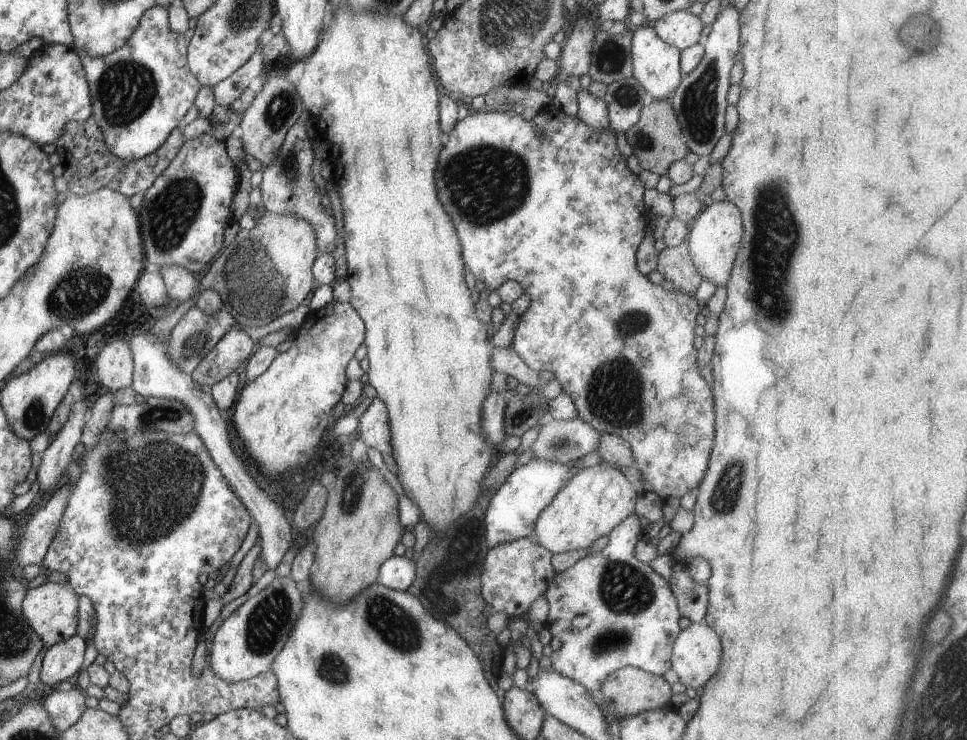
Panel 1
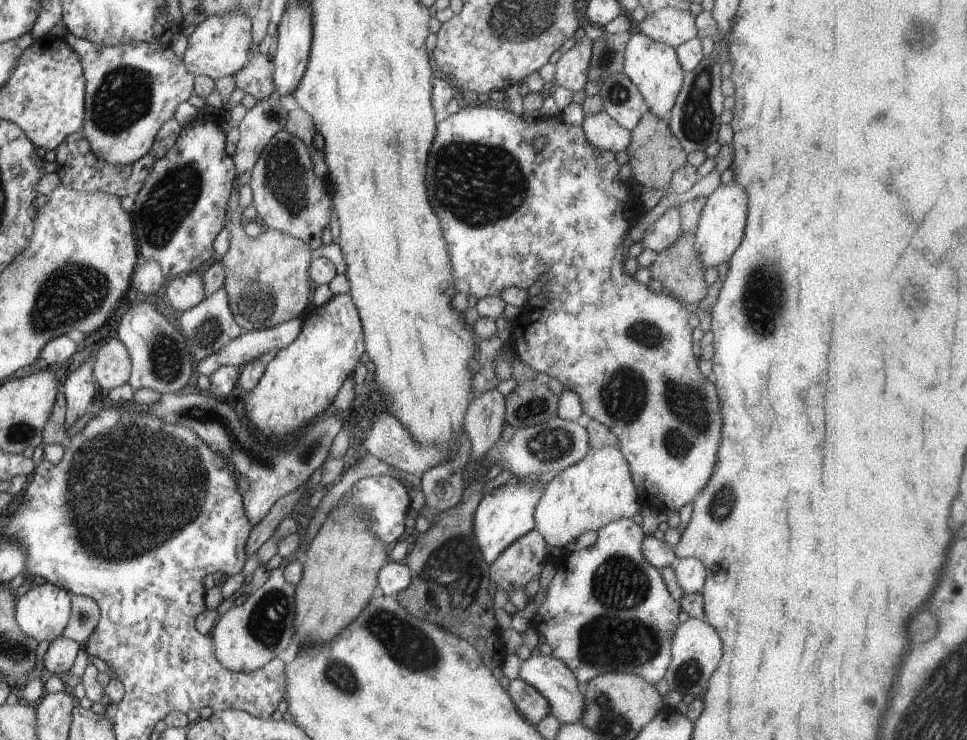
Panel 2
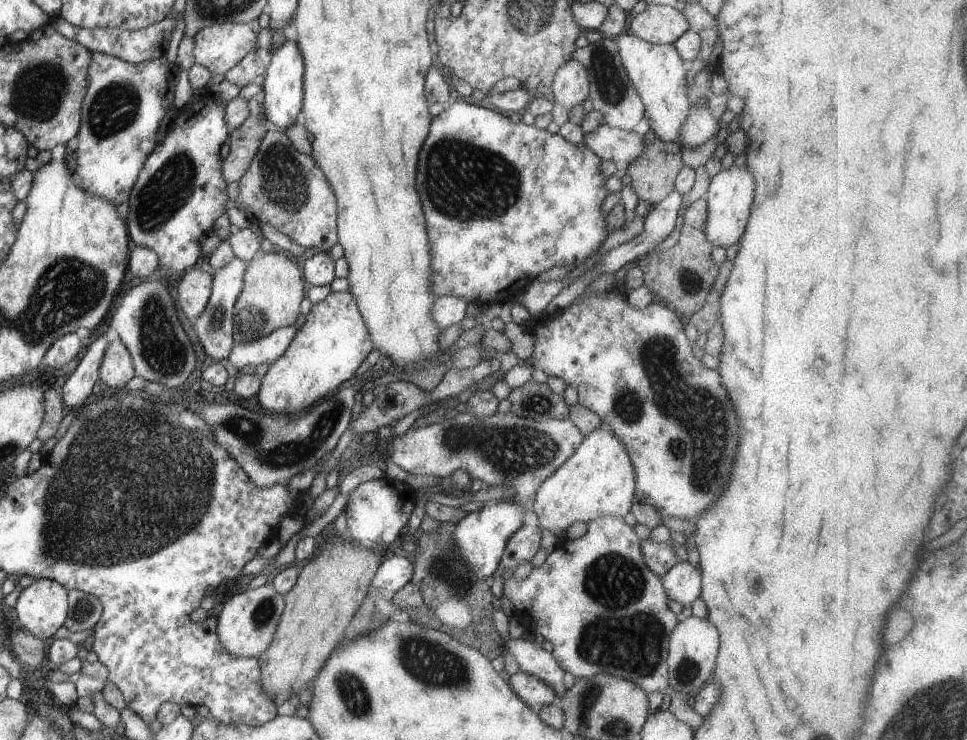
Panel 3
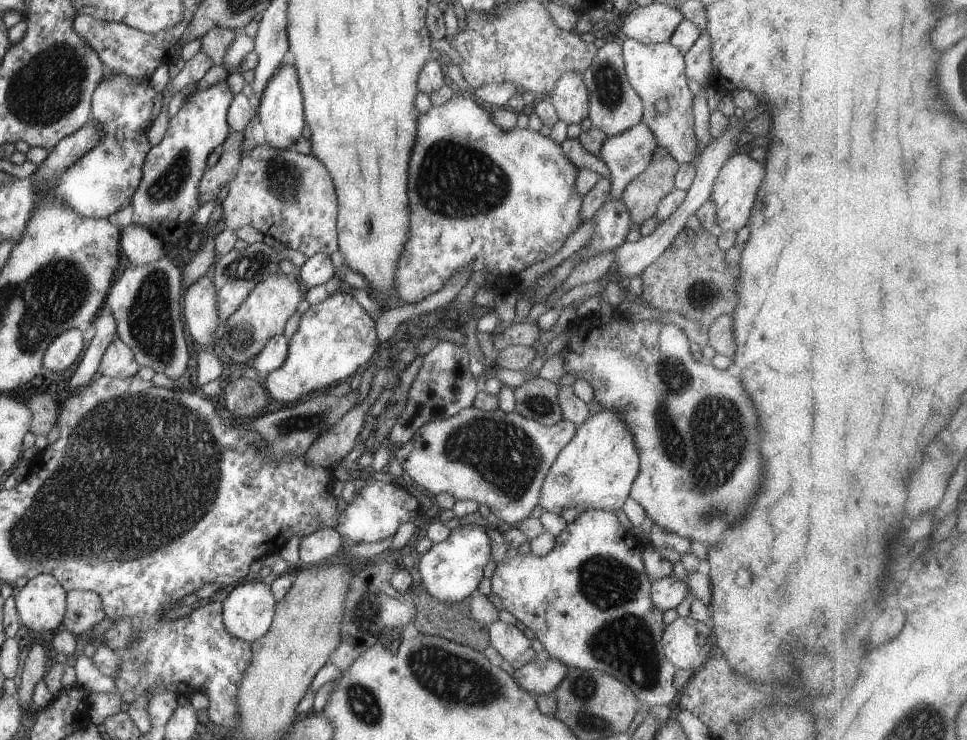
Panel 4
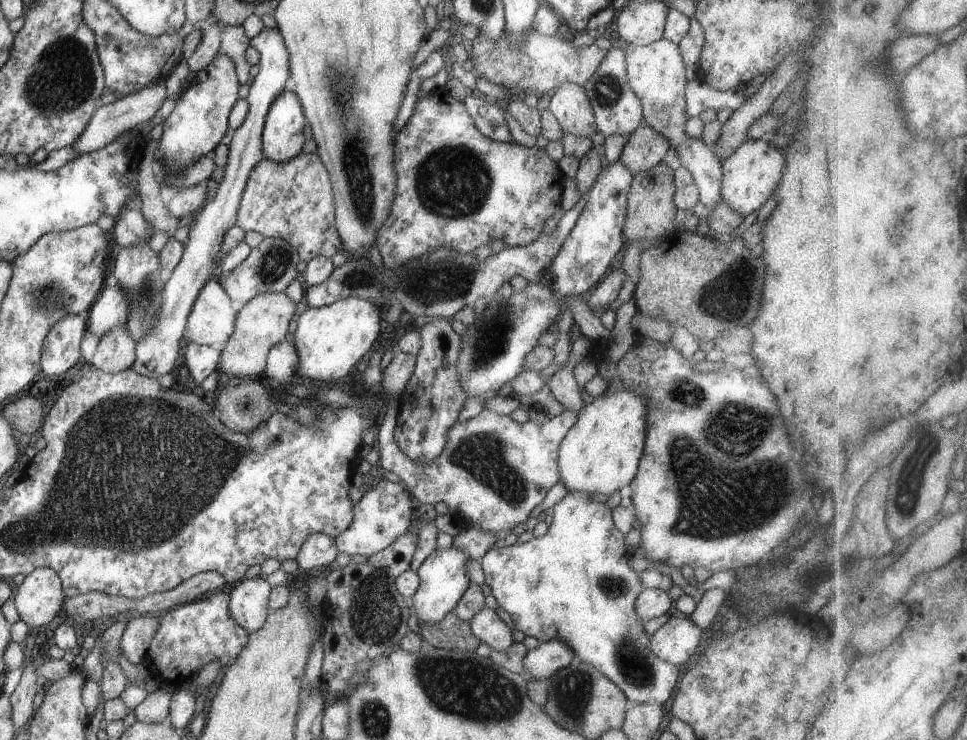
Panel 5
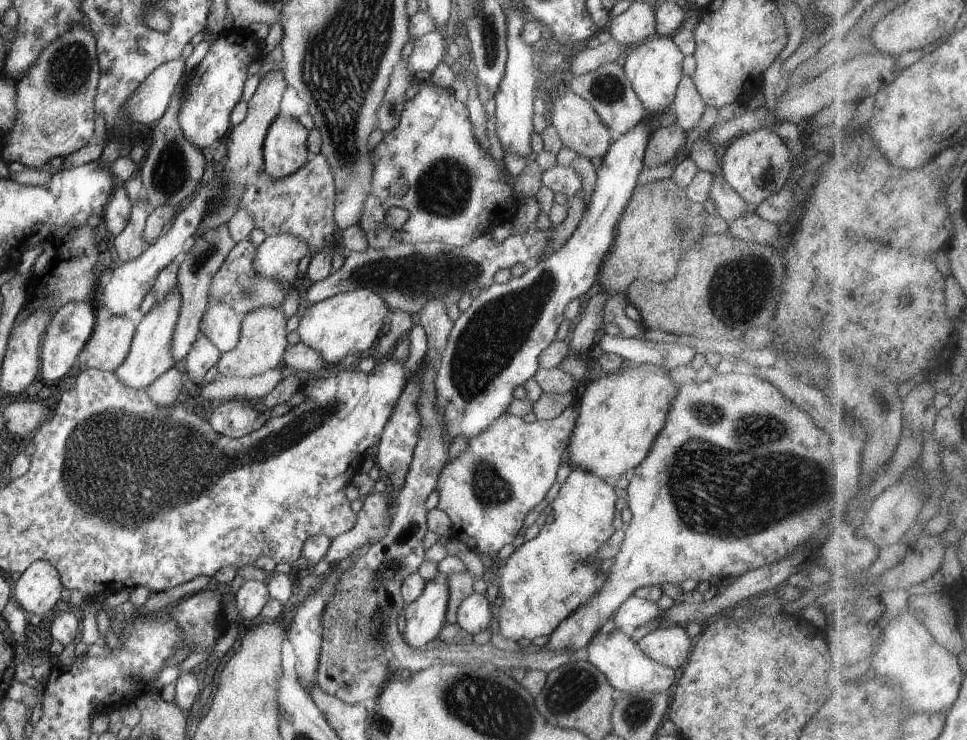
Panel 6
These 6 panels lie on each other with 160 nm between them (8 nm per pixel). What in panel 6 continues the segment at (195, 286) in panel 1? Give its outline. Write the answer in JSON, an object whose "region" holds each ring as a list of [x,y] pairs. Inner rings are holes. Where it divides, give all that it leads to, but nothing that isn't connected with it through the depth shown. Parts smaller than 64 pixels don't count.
{"region":[[[209,300],[202,317],[200,336],[210,339],[221,353],[237,345],[243,317],[226,303]]]}

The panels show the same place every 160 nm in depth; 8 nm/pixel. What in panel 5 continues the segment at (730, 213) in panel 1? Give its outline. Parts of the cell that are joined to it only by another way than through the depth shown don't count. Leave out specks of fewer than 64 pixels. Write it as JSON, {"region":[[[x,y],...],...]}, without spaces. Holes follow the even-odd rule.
{"region":[[[748,139],[744,141],[731,154],[722,165],[721,178],[721,200],[726,203],[734,212],[741,214],[744,218],[748,214],[757,212],[759,208],[768,202],[780,182],[785,165],[783,149],[772,147],[768,140]]]}

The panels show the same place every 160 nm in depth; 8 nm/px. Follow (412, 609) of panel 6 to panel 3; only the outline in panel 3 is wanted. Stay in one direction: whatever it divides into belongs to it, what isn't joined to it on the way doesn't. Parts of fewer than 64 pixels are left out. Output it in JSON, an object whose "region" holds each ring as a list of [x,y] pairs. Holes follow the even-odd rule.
{"region":[[[500,501],[493,506],[484,505],[478,512],[468,513],[460,519],[455,528],[455,545],[459,557],[467,562],[484,580],[490,581],[494,571],[499,567],[506,543],[522,525],[527,508],[519,505],[516,501]]]}

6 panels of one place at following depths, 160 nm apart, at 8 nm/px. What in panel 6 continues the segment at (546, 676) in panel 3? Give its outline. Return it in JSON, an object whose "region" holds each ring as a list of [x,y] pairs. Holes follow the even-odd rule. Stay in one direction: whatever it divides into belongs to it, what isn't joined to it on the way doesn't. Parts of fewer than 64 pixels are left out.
{"region":[[[471,594],[458,607],[457,623],[471,635],[490,629],[492,608],[486,597],[486,594]]]}

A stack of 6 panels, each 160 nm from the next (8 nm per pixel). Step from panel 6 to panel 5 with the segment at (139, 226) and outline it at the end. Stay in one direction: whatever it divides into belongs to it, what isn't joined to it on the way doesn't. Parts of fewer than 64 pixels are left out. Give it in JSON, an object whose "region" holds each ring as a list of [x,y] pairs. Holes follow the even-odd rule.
{"region":[[[147,240],[131,247],[123,247],[113,262],[114,272],[111,272],[110,282],[121,287],[129,300],[129,313],[125,328],[137,343],[148,334],[148,331],[152,330],[158,320],[165,287],[162,281],[163,266]]]}

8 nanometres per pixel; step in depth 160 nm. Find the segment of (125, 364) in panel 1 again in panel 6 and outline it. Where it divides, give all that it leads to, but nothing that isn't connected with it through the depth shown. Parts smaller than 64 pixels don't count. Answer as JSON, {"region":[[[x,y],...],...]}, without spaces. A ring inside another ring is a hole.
{"region":[[[120,315],[98,321],[85,344],[90,356],[83,367],[115,372],[130,350],[136,327],[135,319]]]}

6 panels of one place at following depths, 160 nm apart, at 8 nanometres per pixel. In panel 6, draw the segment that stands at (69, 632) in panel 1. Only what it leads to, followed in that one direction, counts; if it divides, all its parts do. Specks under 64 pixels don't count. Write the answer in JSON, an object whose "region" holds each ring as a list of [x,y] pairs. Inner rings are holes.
{"region":[[[34,561],[20,576],[19,580],[12,582],[14,600],[29,614],[43,616],[46,612],[52,611],[57,604],[65,605],[65,591],[60,580],[59,572],[46,561]]]}

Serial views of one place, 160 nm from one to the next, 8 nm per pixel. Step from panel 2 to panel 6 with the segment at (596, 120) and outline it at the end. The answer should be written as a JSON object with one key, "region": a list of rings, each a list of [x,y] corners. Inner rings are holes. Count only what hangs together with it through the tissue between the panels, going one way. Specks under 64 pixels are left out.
{"region":[[[668,125],[651,132],[643,158],[645,168],[660,166],[672,160],[686,143],[687,131],[680,125]]]}

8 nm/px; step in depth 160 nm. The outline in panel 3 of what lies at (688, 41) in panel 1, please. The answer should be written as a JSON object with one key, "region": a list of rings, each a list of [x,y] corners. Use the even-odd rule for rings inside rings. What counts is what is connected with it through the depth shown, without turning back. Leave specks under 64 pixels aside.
{"region":[[[650,5],[640,14],[632,14],[627,31],[655,45],[672,45],[691,28],[684,14],[668,5]]]}

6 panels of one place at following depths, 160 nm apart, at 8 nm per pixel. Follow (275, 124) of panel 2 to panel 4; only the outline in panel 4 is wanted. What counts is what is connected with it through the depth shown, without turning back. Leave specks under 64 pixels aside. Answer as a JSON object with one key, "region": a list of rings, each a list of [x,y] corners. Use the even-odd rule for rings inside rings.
{"region":[[[231,131],[228,138],[221,144],[223,151],[218,162],[206,169],[200,179],[199,193],[203,204],[216,199],[222,187],[235,178],[245,152],[244,141],[243,132]]]}

